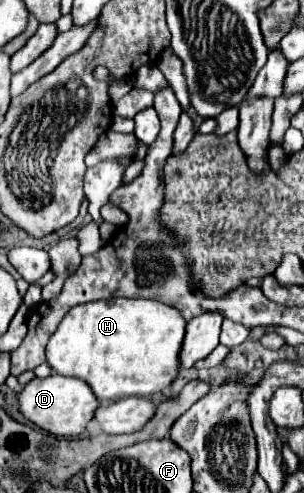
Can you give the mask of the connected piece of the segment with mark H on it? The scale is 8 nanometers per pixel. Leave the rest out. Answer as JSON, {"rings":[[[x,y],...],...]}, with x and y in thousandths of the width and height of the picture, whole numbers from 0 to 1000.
{"rings":[[[352,606],[352,611],[273,615],[240,623],[194,655],[188,671],[174,675],[155,700],[155,736],[194,761],[234,761],[273,769],[306,789],[306,797],[332,817],[359,817],[431,801],[484,805],[503,797],[530,797],[582,769],[595,753],[589,716],[602,704],[609,659],[615,651],[602,647],[602,639],[530,611]]]}

